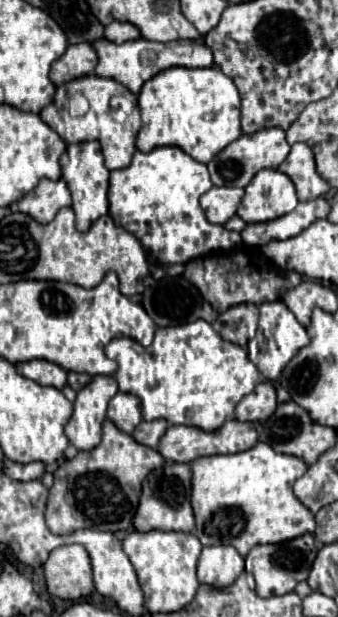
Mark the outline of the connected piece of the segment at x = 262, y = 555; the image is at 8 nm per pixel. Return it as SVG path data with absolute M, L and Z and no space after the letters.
M309 533L303 537L297 537L293 541L287 541L287 543L253 547L251 553L247 555L247 561L249 561L249 573L253 573L255 583L257 583L257 587L255 587L257 595L273 597L273 595L291 593L299 581L307 579L315 553L317 553L317 545L315 545L313 535L309 535Z

